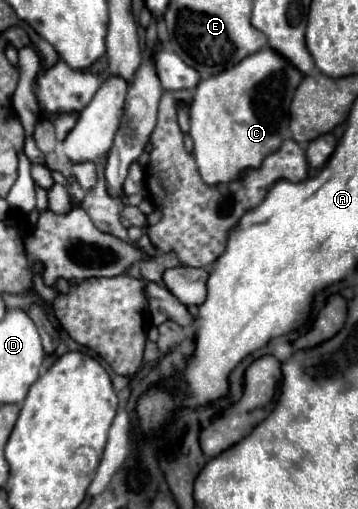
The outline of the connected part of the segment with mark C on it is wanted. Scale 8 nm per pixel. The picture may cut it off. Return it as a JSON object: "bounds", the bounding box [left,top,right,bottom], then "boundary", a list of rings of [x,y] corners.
{"bounds":[190,49,304,187],"boundary":[[[264,49],[242,59],[238,65],[206,81],[200,81],[200,85],[196,87],[196,95],[190,103],[190,137],[194,141],[194,159],[200,169],[200,177],[206,185],[214,187],[220,183],[242,179],[248,169],[258,169],[270,153],[278,151],[280,145],[290,139],[290,103],[302,77],[304,75],[276,51]]]}

